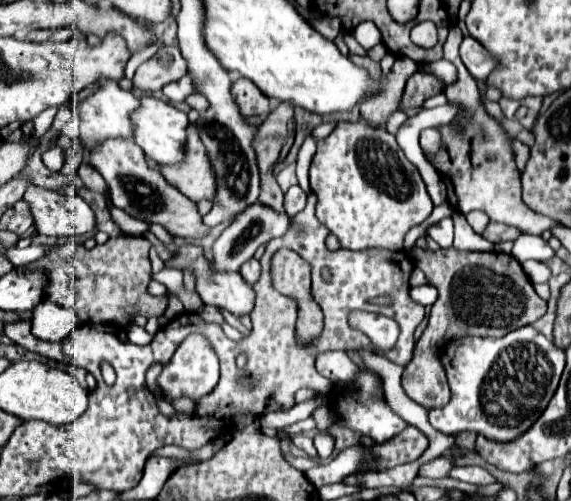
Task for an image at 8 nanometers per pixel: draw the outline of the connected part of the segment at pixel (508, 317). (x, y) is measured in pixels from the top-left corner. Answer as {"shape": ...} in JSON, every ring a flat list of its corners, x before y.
{"shape":[[415,250,417,266,425,272,427,284,439,290,439,298,431,308,429,326,421,334,413,360,403,372,403,390,411,400,425,408,445,406,449,402,449,384,439,362,439,348,457,336,503,336,515,328,539,320,547,302,541,300,523,272,521,264,501,252,459,252,445,250]]}

